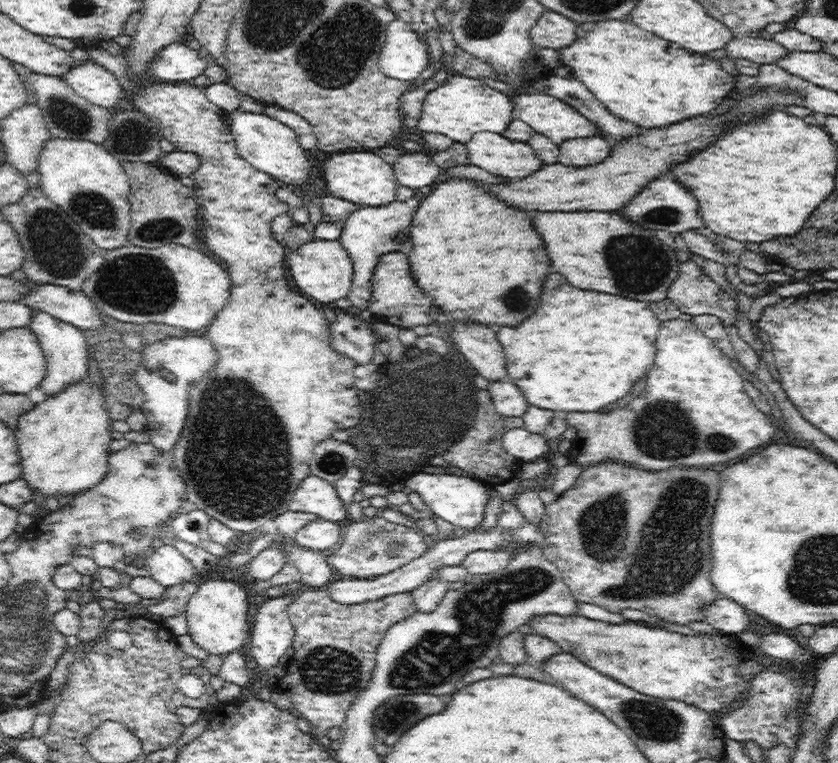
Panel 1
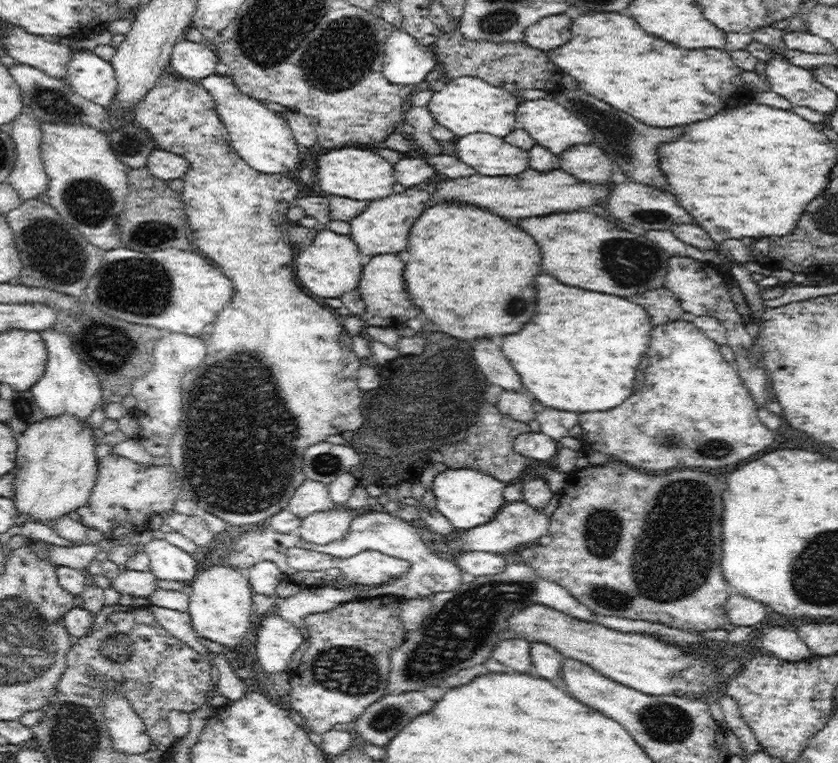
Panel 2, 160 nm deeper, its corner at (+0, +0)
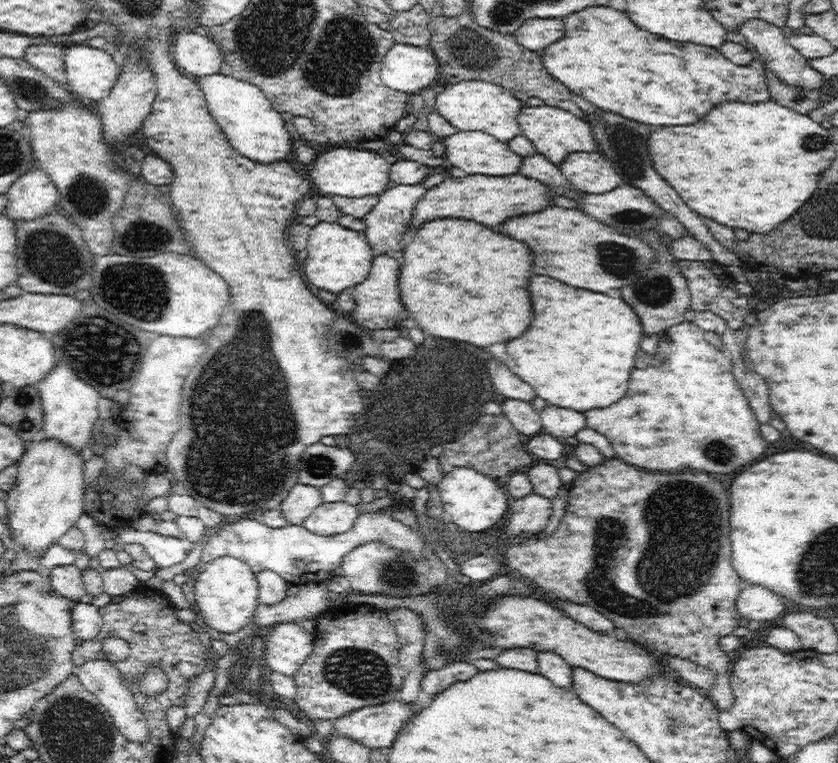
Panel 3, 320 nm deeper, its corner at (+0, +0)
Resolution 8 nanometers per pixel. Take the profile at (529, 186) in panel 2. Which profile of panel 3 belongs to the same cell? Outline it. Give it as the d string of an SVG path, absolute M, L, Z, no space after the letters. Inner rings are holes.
M522 174L508 176L467 175L463 178L452 176L427 190L416 203L412 214L411 228L418 230L424 222L436 220L436 218L465 218L494 228L512 216L538 212L540 208L550 206L552 198L554 198L554 192L546 184L540 184L538 180L526 178Z

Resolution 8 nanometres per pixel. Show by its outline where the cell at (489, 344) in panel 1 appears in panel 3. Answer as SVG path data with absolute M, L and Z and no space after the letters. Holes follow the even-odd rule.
M490 360L488 362L488 372L492 376L494 382L494 390L496 394L505 396L506 399L525 400L532 402L536 398L534 390L530 384L526 384L524 380L520 380L516 374L512 374L504 364L500 364L498 360Z

